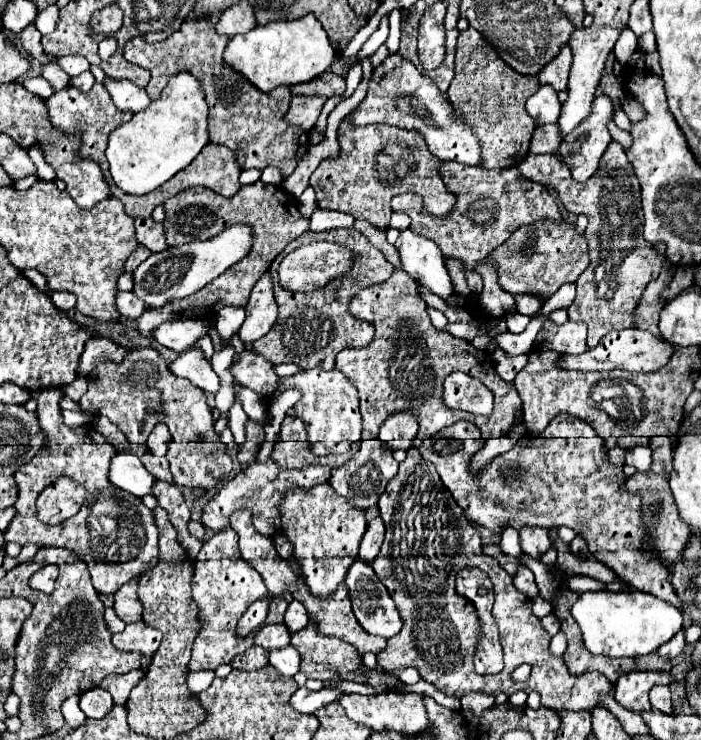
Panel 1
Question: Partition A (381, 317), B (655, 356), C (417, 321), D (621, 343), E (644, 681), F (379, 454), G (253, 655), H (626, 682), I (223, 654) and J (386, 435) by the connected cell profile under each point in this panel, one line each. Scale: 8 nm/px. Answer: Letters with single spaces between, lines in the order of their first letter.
A C
B D
E H
F
G
I
J

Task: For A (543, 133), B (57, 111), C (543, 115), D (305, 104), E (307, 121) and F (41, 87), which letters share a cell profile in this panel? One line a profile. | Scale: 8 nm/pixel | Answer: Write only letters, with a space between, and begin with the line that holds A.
A
B
C
D E
F

